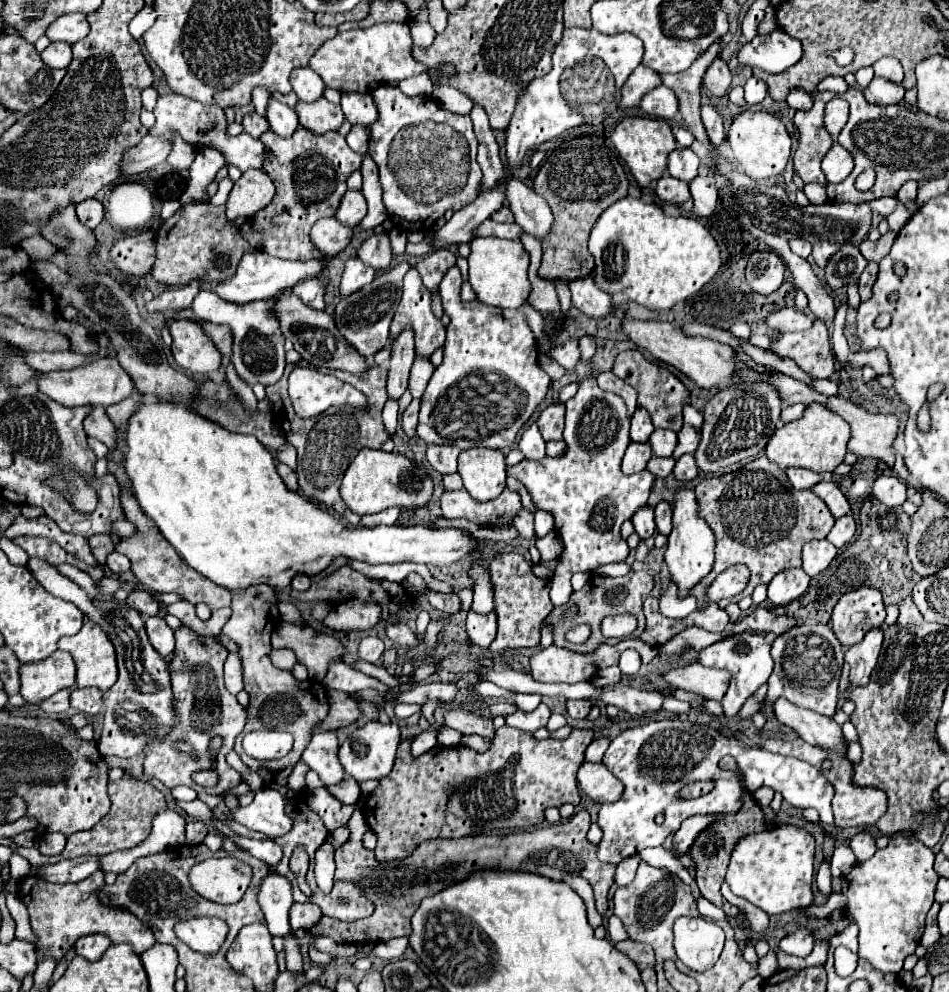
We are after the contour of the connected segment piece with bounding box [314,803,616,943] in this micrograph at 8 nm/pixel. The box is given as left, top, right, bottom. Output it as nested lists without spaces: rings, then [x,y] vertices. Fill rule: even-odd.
[[[356,803],[356,813],[352,815],[352,835],[350,839],[336,849],[336,877],[358,883],[366,897],[376,905],[374,913],[368,919],[358,921],[338,921],[332,917],[322,917],[318,927],[314,927],[314,935],[326,935],[336,943],[380,943],[392,937],[408,937],[412,927],[410,919],[418,909],[420,901],[428,895],[442,891],[448,885],[454,885],[466,879],[476,869],[512,869],[512,871],[530,871],[544,875],[548,879],[560,881],[564,875],[580,875],[584,877],[596,897],[596,909],[600,915],[608,909],[608,891],[614,885],[614,865],[600,863],[596,857],[596,845],[586,841],[586,833],[590,829],[588,811],[578,811],[568,823],[558,823],[550,827],[533,827],[529,830],[518,830],[510,835],[476,835],[476,837],[460,837],[460,839],[438,839],[420,843],[414,853],[402,861],[378,863],[374,851],[362,847],[362,835],[366,833],[366,819],[362,817],[360,803]]]

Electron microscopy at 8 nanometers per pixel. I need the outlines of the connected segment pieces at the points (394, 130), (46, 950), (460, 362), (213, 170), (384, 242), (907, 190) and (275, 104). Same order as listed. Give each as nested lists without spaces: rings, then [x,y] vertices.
[[[386,85],[376,87],[372,91],[374,105],[378,107],[378,119],[370,125],[370,157],[378,165],[380,185],[384,207],[392,219],[392,223],[404,231],[414,231],[418,223],[436,223],[448,209],[462,209],[472,203],[478,195],[482,171],[476,161],[476,135],[472,129],[472,119],[466,115],[456,115],[442,109],[436,101],[428,101],[432,97],[408,97],[398,87]]]
[[[94,871],[94,875],[90,875],[88,879],[78,883],[66,883],[66,885],[54,885],[42,879],[20,881],[18,897],[30,911],[32,931],[38,937],[38,959],[42,955],[62,959],[78,937],[90,933],[108,935],[112,943],[130,943],[138,955],[146,951],[146,947],[152,947],[156,943],[150,927],[144,927],[144,923],[130,911],[122,911],[114,907],[98,907],[98,899],[96,899],[98,885],[104,885],[104,871]]]
[[[454,265],[446,271],[440,283],[440,295],[444,313],[452,319],[448,325],[446,347],[444,347],[444,361],[434,371],[420,407],[420,421],[418,421],[418,437],[426,443],[436,445],[456,445],[460,449],[470,447],[490,447],[490,449],[504,449],[510,447],[516,439],[522,425],[530,419],[534,409],[546,397],[550,377],[538,365],[538,345],[534,333],[524,317],[524,313],[514,311],[512,315],[504,309],[484,305],[480,301],[464,303],[460,299],[460,285],[462,275],[460,269]]]
[[[202,147],[196,153],[194,163],[190,165],[190,185],[186,189],[186,195],[182,195],[180,203],[192,203],[192,201],[206,201],[208,193],[206,187],[214,181],[216,173],[220,171],[220,167],[224,165],[224,157],[210,147]]]
[[[374,233],[370,235],[358,249],[358,257],[374,267],[376,271],[384,271],[390,267],[392,259],[392,247],[390,247],[390,237],[388,233]]]
[[[908,181],[900,191],[898,191],[898,201],[900,203],[910,203],[916,199],[916,191],[918,191],[918,183],[916,181]]]
[[[270,97],[266,107],[266,121],[274,133],[280,137],[290,137],[298,129],[298,115],[288,105]]]

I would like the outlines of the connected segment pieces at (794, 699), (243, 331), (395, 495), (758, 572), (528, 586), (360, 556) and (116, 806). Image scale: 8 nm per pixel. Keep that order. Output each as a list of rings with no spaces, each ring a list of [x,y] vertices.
[[[824,625],[792,627],[784,635],[776,637],[776,641],[772,643],[772,657],[774,657],[774,673],[768,679],[768,685],[770,685],[766,695],[768,705],[764,709],[764,715],[770,721],[774,719],[770,713],[770,703],[778,697],[784,697],[798,707],[816,711],[826,717],[832,717],[836,713],[838,679],[842,673],[844,651],[830,627],[824,627]]]
[[[200,291],[192,303],[192,311],[200,321],[210,323],[228,323],[234,333],[234,347],[232,347],[232,363],[238,375],[248,385],[274,385],[284,371],[284,335],[280,331],[280,323],[272,313],[274,301],[250,301],[250,303],[230,303],[220,299],[210,291]]]
[[[362,449],[344,473],[340,495],[356,515],[380,513],[388,507],[422,507],[432,497],[432,479],[424,467],[412,463],[402,453],[384,453],[380,449]]]
[[[764,455],[734,473],[700,481],[696,485],[696,499],[698,515],[710,525],[716,535],[714,567],[690,592],[690,595],[698,599],[698,611],[706,601],[710,583],[724,569],[742,563],[750,569],[750,581],[746,589],[732,599],[720,599],[720,609],[752,595],[752,591],[760,583],[768,585],[776,573],[800,567],[802,545],[812,539],[824,539],[834,525],[834,517],[828,505],[812,491],[794,491],[794,487],[790,487],[790,481],[786,479],[784,469],[768,461],[768,457]]]
[[[498,553],[492,559],[492,583],[494,583],[494,603],[498,615],[498,635],[490,645],[490,651],[520,649],[540,645],[540,623],[554,609],[548,591],[548,579],[540,579],[532,573],[530,563],[520,553]]]
[[[144,403],[128,421],[126,443],[128,453],[124,467],[142,511],[154,519],[164,539],[194,571],[230,591],[260,583],[282,589],[288,587],[298,573],[308,577],[322,573],[336,557],[352,557],[372,565],[412,561],[446,567],[458,563],[468,553],[476,553],[476,549],[480,551],[478,541],[454,527],[346,527],[338,517],[322,511],[310,499],[288,491],[276,471],[270,451],[262,447],[258,439],[234,435],[216,423],[198,417],[182,403]]]
[[[124,769],[124,777],[120,781],[110,781],[108,783],[108,795],[110,795],[110,801],[112,801],[110,811],[90,831],[70,835],[68,841],[66,841],[64,851],[58,853],[56,857],[50,857],[52,863],[62,861],[62,859],[82,857],[82,855],[106,855],[106,853],[114,853],[114,851],[120,851],[120,849],[136,847],[138,843],[142,843],[150,835],[152,817],[156,815],[156,811],[166,807],[164,795],[156,787],[152,787],[146,781],[138,781],[134,777],[128,777],[126,769]]]

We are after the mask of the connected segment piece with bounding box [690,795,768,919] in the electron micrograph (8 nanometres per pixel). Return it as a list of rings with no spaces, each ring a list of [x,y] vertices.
[[[746,795],[746,803],[742,807],[740,813],[736,815],[720,815],[722,819],[718,823],[714,823],[712,827],[708,827],[704,833],[698,835],[698,839],[694,841],[692,849],[690,849],[690,855],[692,859],[696,861],[696,883],[698,883],[698,889],[700,893],[714,905],[718,905],[720,909],[724,909],[724,913],[728,917],[744,917],[736,907],[732,907],[720,893],[720,885],[724,881],[724,875],[726,875],[726,869],[728,869],[728,861],[730,861],[730,853],[732,853],[732,847],[736,845],[736,841],[746,835],[746,833],[758,833],[758,831],[766,831],[768,825],[762,823],[762,809],[758,807],[758,803]]]

